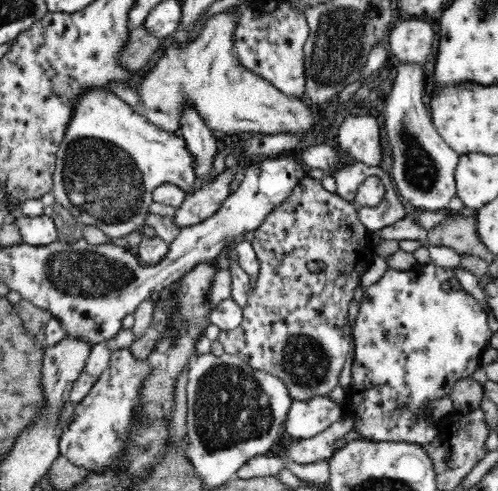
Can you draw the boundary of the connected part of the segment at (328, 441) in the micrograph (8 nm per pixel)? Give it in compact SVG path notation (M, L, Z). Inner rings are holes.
M351 411L351 414L352 418L342 418L331 424L324 432L294 444L289 451L291 461L298 464L310 464L310 462L318 462L318 460L330 460L338 450L335 444L340 442L340 438L348 434L356 424L357 413Z

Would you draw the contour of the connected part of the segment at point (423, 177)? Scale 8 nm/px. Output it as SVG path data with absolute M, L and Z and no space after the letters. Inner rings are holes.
M397 62L397 72L388 83L389 97L386 107L378 116L385 120L389 142L392 145L394 163L391 175L398 194L422 210L445 210L455 194L454 171L459 154L456 154L438 134L431 115L422 103L424 94L424 71L420 63Z

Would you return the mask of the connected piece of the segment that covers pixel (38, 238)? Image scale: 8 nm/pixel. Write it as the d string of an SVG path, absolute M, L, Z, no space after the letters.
M18 213L10 219L18 228L21 242L30 246L46 246L56 241L56 229L52 219L47 215L30 217Z

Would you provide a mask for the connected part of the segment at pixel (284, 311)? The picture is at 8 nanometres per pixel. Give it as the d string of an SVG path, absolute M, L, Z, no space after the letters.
M306 174L300 177L292 192L279 205L276 205L260 224L253 230L254 239L251 241L252 249L259 264L256 282L248 291L246 304L243 306L242 322L232 330L220 331L219 341L223 344L226 353L237 356L240 360L247 362L254 369L264 370L272 373L284 382L289 390L292 400L308 400L316 395L329 395L333 388L339 385L340 374L344 370L346 353L350 348L350 327L348 326L348 306L352 298L358 295L359 280L364 271L374 260L375 252L372 246L372 232L362 224L358 218L358 208L373 207L382 202L385 197L385 186L378 174L367 174L362 185L358 187L356 196L351 201L340 198L335 192L327 191L321 185L321 181Z

